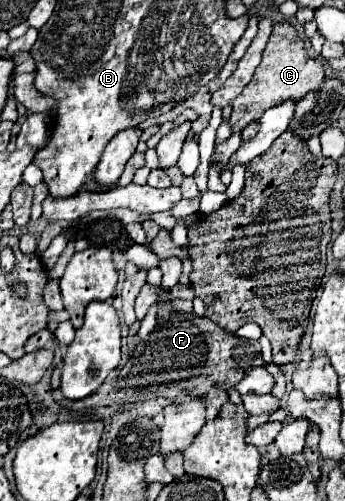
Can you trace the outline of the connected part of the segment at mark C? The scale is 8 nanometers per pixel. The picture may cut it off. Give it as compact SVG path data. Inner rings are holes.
M290 21L274 23L262 63L258 65L252 81L244 87L244 91L232 103L234 105L234 111L230 117L232 131L242 133L242 129L250 121L260 119L266 109L276 107L288 99L300 101L308 91L318 89L322 81L324 81L324 63L316 57L310 57L304 39L298 35L298 29Z

